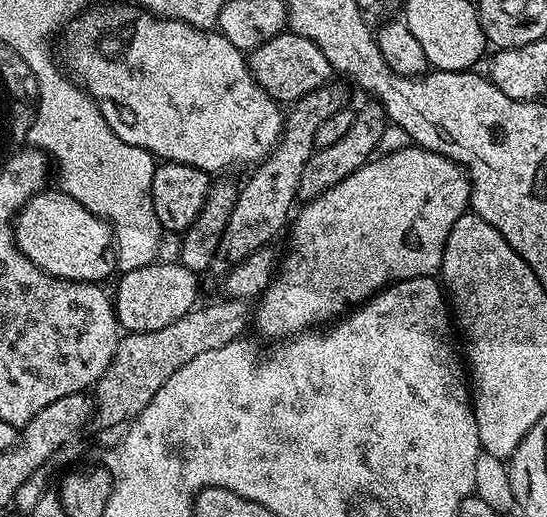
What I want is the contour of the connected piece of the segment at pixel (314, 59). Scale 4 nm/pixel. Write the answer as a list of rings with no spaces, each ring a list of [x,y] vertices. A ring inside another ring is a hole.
[[[280,31],[276,37],[269,39],[269,43],[261,43],[250,50],[247,66],[251,68],[256,85],[280,103],[294,103],[309,95],[309,91],[317,91],[328,84],[333,77],[329,59],[325,59],[321,47],[290,31]]]

